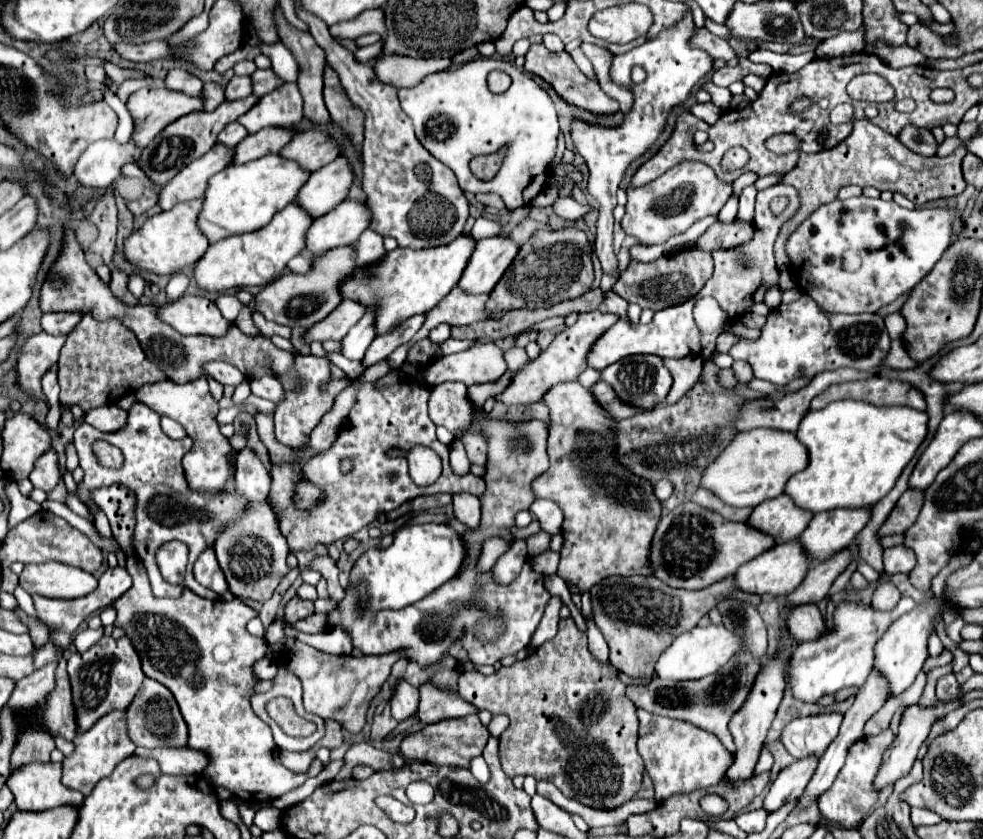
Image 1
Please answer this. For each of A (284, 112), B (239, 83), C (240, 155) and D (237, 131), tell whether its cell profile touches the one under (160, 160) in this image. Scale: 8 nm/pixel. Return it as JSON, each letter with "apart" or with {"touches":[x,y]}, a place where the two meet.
{"A":{"touches":[248,109]},"B":{"touches":[239,98]},"C":"apart","D":{"touches":[223,128]}}

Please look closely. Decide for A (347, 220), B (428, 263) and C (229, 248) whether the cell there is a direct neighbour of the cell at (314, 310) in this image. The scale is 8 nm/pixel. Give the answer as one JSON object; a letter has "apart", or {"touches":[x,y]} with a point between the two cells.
{"A":{"touches":[332,249]},"B":{"touches":[339,281]},"C":{"touches":[272,280]}}

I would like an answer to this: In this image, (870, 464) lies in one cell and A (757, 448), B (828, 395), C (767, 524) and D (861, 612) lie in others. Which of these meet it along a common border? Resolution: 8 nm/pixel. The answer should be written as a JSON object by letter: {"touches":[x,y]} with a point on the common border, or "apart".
{"A":{"touches":[807,461]},"B":{"touches":[868,403]},"C":{"touches":[796,505]},"D":"apart"}

